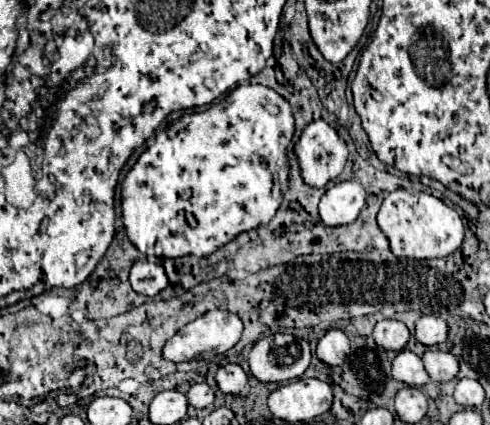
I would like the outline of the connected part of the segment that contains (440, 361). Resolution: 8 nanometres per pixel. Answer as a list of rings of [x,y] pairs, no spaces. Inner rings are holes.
[[[427,349],[423,353],[423,365],[433,381],[451,381],[459,373],[459,363],[455,355],[439,349]]]

